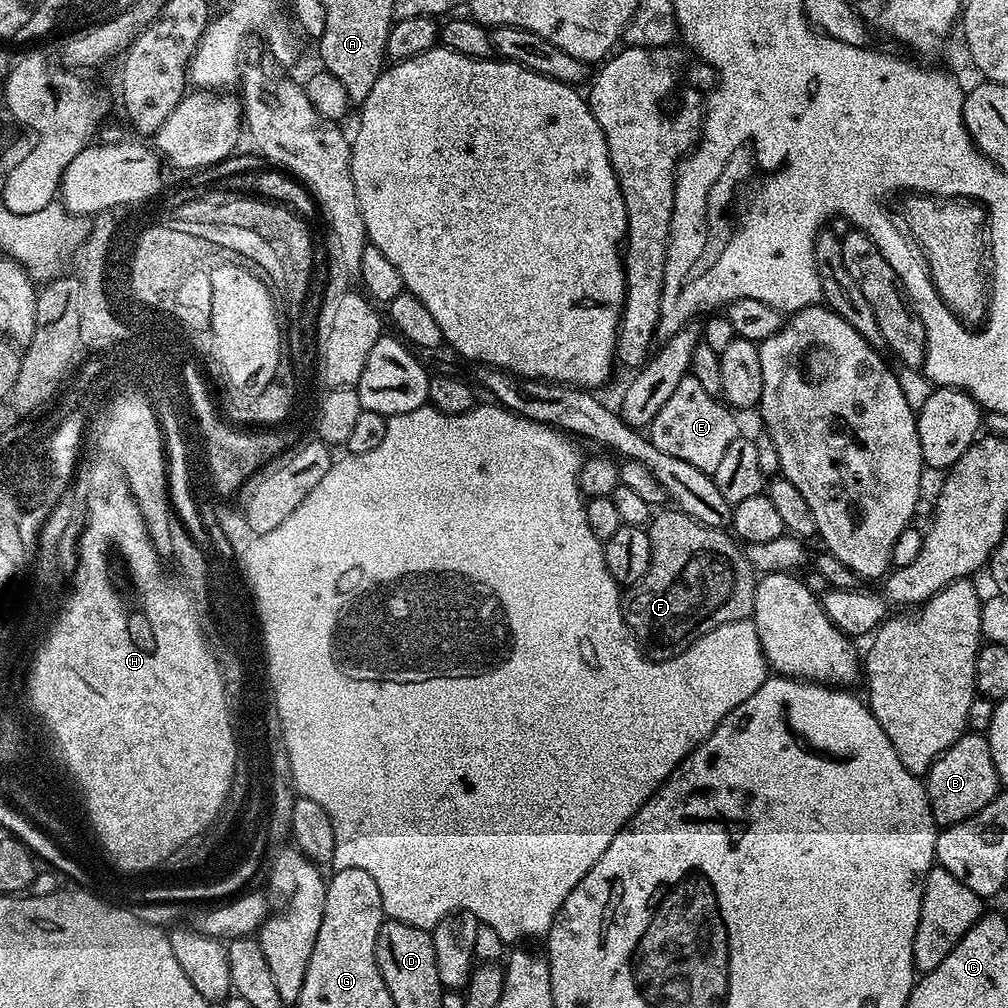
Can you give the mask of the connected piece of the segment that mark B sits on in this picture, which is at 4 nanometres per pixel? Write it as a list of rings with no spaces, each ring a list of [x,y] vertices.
[[[965,731],[963,736],[956,739],[954,746],[947,748],[928,769],[926,787],[932,817],[940,828],[949,828],[952,824],[978,814],[978,810],[982,810],[982,806],[994,799],[1002,788],[994,758],[990,754],[987,735]]]

